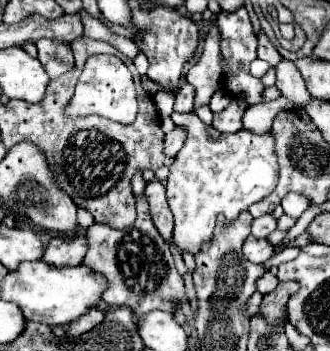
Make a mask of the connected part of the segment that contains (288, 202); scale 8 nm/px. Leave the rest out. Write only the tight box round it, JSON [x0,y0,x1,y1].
[281,192,309,219]

